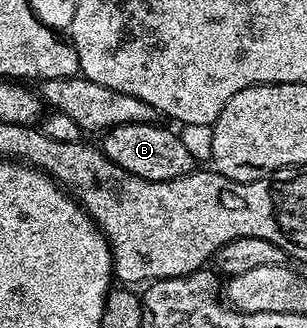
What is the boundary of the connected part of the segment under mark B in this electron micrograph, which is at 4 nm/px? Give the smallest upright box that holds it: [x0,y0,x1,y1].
[102,123,197,182]

